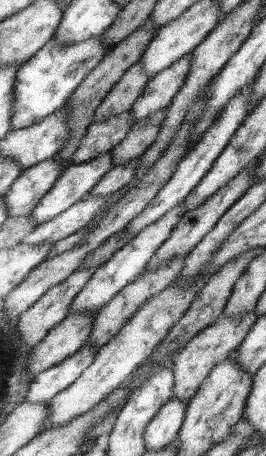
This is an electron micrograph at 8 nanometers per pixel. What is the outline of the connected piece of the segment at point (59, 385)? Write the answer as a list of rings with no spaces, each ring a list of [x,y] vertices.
[[[87,339],[85,346],[75,356],[32,378],[25,400],[29,403],[50,401],[52,397],[67,389],[83,373],[83,370],[91,365],[97,351],[99,347],[95,346],[91,339]]]

